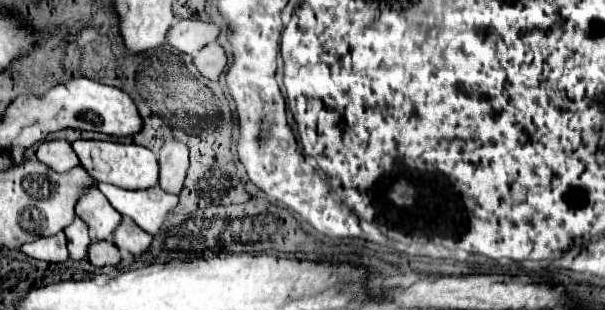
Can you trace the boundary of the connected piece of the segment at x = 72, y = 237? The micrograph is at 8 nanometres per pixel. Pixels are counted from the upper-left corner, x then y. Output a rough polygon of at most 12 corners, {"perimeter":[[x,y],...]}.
{"perimeter":[[79,216],[63,232],[69,258],[87,256],[87,224]]}

